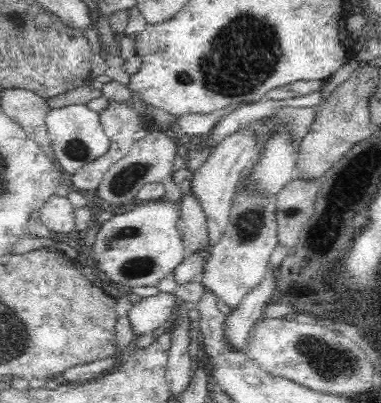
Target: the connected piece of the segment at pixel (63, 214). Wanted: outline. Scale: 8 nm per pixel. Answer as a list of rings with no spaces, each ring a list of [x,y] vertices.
[[[50,196],[39,209],[39,218],[55,234],[67,237],[76,230],[74,206],[68,197]]]

